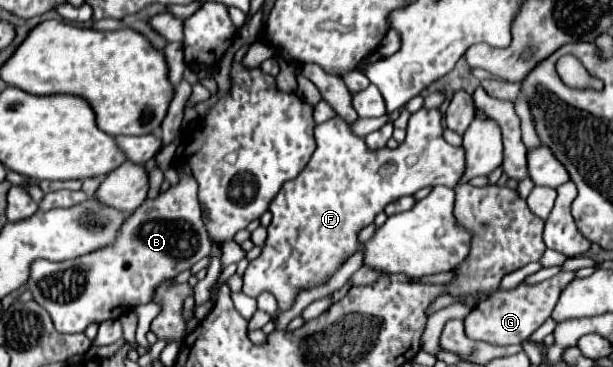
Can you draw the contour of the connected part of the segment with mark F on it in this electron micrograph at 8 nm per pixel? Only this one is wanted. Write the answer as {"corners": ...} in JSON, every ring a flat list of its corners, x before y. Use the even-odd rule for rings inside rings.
{"corners":[[420,108,416,114,410,116,408,122,408,136,404,144,398,148,380,148,380,150,368,150,364,146,364,140,354,136,348,128,348,124,336,116,324,124,318,124,314,130,316,136,316,150,306,164,306,168,294,178,288,180,278,196,270,204,272,222,268,226,268,238,262,248,262,254,252,260,244,272,244,286,242,292,250,298,258,298,260,292,268,290,276,296,278,308,288,310,294,304,294,298,300,290,312,288,314,284,322,284,342,262,358,250,358,232,372,224,376,214,384,210,388,202,398,200,400,196,410,196,426,186,438,186,444,184,448,188,454,188,460,178,466,172,466,156,464,148,450,146,442,138,442,114,432,108]]}

